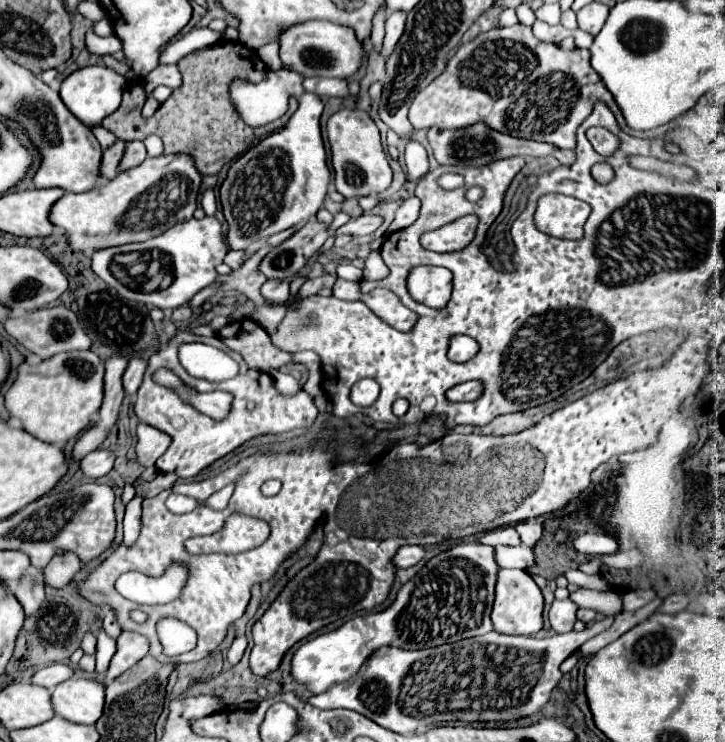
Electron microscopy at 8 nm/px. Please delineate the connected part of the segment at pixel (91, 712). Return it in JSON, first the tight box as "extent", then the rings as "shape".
{"extent":[51,675,105,725],"shape":[[[77,675],[59,683],[51,693],[55,715],[81,725],[93,725],[103,711],[105,689],[95,679]]]}

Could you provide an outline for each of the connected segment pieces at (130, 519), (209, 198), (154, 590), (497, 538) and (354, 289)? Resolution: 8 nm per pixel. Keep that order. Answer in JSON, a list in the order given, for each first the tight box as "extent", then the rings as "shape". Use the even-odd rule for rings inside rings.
[{"extent":[125,493,143,545],"shape":[[[137,493],[129,503],[127,503],[127,511],[125,511],[125,543],[131,545],[137,535],[139,535],[139,517],[141,517],[141,501],[143,497]]]},{"extent":[201,187,217,215],"shape":[[[207,187],[207,189],[203,191],[201,207],[203,207],[203,211],[205,211],[207,215],[213,215],[213,213],[215,213],[217,205],[215,205],[215,195],[213,195],[213,189],[211,189],[211,187]]]},{"extent":[115,565,187,605],"shape":[[[171,565],[165,575],[149,577],[139,571],[123,573],[115,589],[129,601],[139,605],[163,605],[179,597],[187,579],[187,571],[181,565]]]},{"extent":[479,525,521,545],"shape":[[[507,525],[507,527],[497,527],[493,531],[487,531],[479,537],[481,543],[485,545],[521,545],[519,541],[519,535],[515,531],[513,525]]]},{"extent":[333,279,361,301],"shape":[[[339,279],[339,281],[335,283],[335,287],[333,287],[333,296],[341,300],[355,301],[361,299],[361,291],[359,291],[357,283]]]}]

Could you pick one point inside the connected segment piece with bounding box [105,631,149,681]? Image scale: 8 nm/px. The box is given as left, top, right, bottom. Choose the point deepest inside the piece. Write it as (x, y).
(131, 647)

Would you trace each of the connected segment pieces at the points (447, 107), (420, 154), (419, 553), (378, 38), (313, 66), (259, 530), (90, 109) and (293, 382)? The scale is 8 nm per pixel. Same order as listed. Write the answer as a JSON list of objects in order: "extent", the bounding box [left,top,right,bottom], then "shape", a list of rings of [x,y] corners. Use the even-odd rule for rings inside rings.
[{"extent":[407,23,611,149],"shape":[[[521,23],[505,29],[491,29],[487,33],[479,33],[473,41],[463,43],[457,49],[443,73],[415,95],[407,117],[415,129],[465,129],[475,123],[485,123],[489,129],[509,133],[513,137],[551,143],[559,149],[573,149],[575,131],[593,111],[595,101],[599,101],[599,97],[611,97],[589,59],[591,55],[587,49],[563,51],[553,43],[539,41],[531,27]]]},{"extent":[403,140,429,179],"shape":[[[411,140],[407,143],[403,155],[404,164],[407,168],[407,179],[419,179],[429,171],[429,160],[425,149],[421,147],[420,143],[416,140]],[[407,155],[407,159],[405,159]]]},{"extent":[391,545,425,569],"shape":[[[407,545],[407,547],[401,547],[395,557],[391,559],[391,563],[397,567],[397,569],[407,569],[407,567],[413,567],[417,565],[425,555],[425,549],[419,547],[419,545]]]},{"extent":[371,6,386,54],"shape":[[[386,6],[376,13],[373,19],[373,28],[371,33],[371,41],[377,53],[381,54],[383,38],[385,35]]]},{"extent":[279,21,365,79],"shape":[[[307,21],[307,23],[295,25],[279,37],[279,43],[281,43],[279,57],[281,57],[283,69],[295,71],[301,77],[345,75],[339,79],[351,79],[359,71],[365,55],[363,41],[357,39],[355,31],[351,27],[337,25],[331,21]]]},{"extent":[184,515,269,555],"shape":[[[233,515],[221,531],[207,537],[191,537],[184,542],[184,546],[191,555],[243,553],[259,547],[267,535],[269,527],[261,519]]]},{"extent":[61,67,125,127],"shape":[[[83,67],[75,73],[71,73],[63,83],[61,83],[61,99],[67,105],[67,109],[87,127],[97,127],[101,121],[111,115],[113,111],[119,109],[121,105],[121,91],[123,91],[125,79],[111,71],[109,67]]]},{"extent":[269,369,299,395],"shape":[[[271,369],[269,373],[271,373],[271,377],[275,379],[275,385],[277,385],[281,391],[285,391],[287,395],[291,395],[293,391],[297,391],[297,389],[299,389],[299,381],[297,381],[297,379],[293,379],[291,375],[281,373],[279,369]]]}]

